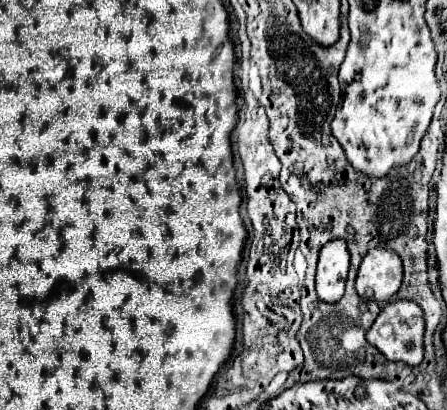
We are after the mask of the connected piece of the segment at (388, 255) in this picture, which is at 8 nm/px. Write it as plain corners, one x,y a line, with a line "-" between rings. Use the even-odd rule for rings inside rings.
371,249
363,257
357,273
357,293
363,299
389,301
403,281
403,267
397,253
391,249

